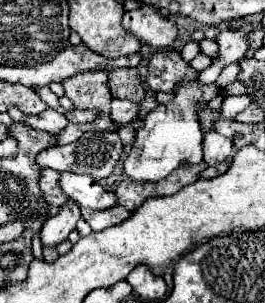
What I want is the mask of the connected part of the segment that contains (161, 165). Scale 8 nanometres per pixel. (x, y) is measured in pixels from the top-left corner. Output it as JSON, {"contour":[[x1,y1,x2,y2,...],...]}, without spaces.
{"contour":[[198,80,190,84,178,84,174,88,176,98,168,106,156,106,152,112,146,114,142,120,142,126,136,130,136,138,132,142,132,148,124,160,124,174,132,182,158,182,166,178,174,168,178,168,182,162,200,164,202,162,202,136,198,124,198,104,212,100,218,94,216,84,202,86]]}

